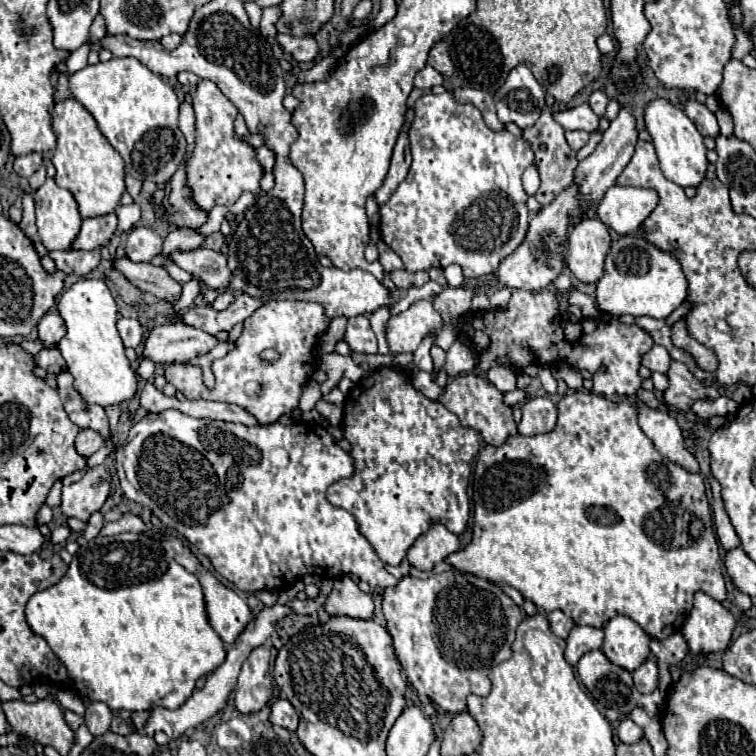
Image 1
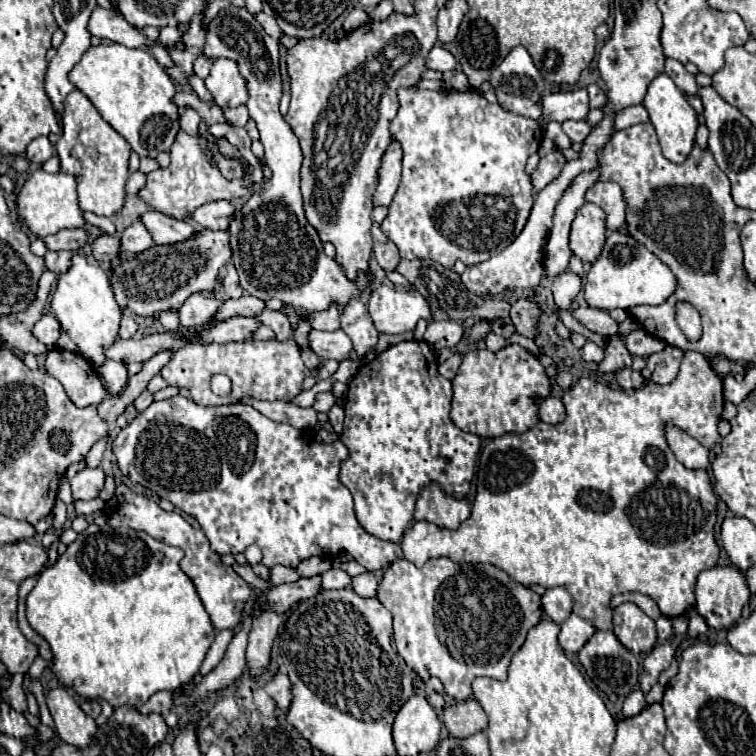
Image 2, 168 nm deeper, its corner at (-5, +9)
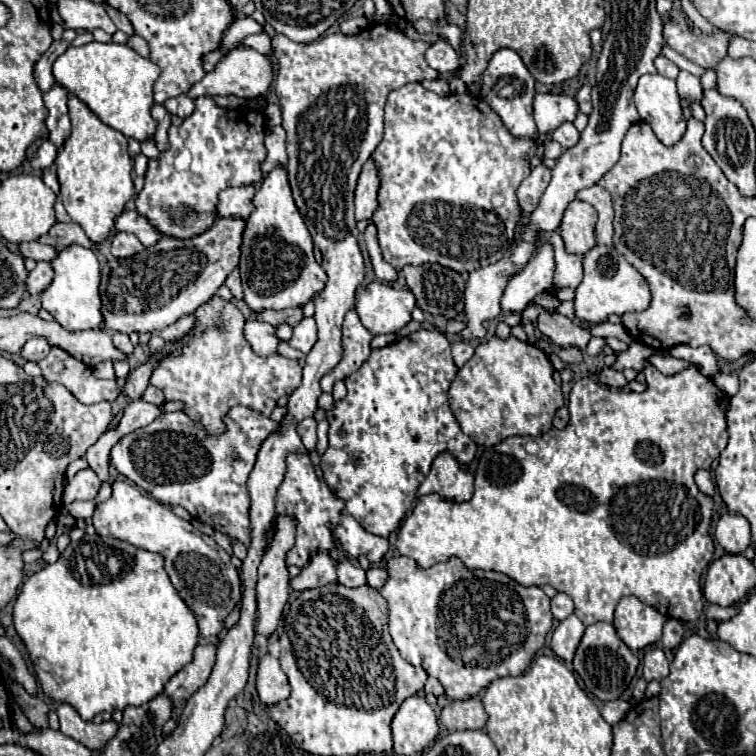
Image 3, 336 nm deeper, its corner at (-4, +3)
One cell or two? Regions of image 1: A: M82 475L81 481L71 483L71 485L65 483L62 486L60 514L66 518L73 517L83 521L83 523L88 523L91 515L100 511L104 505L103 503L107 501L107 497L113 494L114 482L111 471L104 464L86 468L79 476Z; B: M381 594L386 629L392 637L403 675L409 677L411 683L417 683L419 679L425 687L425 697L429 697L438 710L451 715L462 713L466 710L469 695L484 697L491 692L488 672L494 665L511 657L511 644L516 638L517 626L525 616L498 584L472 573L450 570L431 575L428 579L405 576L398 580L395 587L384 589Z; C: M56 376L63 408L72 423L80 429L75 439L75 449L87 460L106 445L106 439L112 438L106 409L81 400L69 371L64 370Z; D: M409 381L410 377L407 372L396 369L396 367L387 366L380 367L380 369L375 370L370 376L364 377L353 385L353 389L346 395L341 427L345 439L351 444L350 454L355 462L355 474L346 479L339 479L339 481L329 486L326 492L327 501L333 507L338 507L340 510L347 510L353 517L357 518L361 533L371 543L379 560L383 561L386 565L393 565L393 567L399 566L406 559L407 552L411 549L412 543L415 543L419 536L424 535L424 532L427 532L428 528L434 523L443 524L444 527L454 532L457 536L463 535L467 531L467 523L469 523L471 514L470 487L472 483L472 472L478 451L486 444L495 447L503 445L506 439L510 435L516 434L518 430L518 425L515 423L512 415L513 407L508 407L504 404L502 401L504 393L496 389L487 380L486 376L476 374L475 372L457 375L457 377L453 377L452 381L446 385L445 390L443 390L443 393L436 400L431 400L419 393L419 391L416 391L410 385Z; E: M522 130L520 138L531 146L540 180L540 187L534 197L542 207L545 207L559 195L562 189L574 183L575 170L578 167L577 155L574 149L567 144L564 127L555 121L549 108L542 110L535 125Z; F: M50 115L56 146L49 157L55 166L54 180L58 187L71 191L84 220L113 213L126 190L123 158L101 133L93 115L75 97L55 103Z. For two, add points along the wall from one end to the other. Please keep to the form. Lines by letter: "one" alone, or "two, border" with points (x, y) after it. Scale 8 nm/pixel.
A: one
B: one
C: two, border (80, 430), (82, 428), (90, 428), (105, 440)
D: two, border (436, 400), (450, 410), (465, 426), (473, 428), (478, 433), (483, 444)
E: one
F: one

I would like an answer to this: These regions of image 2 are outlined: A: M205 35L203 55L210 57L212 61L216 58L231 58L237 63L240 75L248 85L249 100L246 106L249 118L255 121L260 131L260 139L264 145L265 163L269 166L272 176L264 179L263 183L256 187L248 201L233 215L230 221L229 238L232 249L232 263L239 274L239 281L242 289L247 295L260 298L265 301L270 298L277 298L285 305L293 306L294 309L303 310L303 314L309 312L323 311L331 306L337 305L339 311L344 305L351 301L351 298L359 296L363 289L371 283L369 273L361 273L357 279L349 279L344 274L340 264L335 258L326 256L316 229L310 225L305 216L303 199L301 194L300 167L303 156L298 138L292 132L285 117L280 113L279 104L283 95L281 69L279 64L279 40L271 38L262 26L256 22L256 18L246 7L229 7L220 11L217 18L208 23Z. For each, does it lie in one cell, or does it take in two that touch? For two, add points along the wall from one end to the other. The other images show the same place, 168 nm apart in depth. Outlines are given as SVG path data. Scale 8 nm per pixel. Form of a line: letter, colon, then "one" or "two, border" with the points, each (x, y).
A: one

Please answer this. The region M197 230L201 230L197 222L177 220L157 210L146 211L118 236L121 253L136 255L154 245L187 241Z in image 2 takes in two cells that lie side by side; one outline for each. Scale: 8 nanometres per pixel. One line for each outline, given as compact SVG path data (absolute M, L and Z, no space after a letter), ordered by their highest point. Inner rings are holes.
M150 210L144 212L139 218L142 222L155 245L171 245L176 242L187 241L195 231L201 230L201 226L197 222L177 220L157 212L157 210Z
M139 221L130 224L128 228L124 229L122 235L119 235L118 237L122 254L136 255L155 245L146 226Z

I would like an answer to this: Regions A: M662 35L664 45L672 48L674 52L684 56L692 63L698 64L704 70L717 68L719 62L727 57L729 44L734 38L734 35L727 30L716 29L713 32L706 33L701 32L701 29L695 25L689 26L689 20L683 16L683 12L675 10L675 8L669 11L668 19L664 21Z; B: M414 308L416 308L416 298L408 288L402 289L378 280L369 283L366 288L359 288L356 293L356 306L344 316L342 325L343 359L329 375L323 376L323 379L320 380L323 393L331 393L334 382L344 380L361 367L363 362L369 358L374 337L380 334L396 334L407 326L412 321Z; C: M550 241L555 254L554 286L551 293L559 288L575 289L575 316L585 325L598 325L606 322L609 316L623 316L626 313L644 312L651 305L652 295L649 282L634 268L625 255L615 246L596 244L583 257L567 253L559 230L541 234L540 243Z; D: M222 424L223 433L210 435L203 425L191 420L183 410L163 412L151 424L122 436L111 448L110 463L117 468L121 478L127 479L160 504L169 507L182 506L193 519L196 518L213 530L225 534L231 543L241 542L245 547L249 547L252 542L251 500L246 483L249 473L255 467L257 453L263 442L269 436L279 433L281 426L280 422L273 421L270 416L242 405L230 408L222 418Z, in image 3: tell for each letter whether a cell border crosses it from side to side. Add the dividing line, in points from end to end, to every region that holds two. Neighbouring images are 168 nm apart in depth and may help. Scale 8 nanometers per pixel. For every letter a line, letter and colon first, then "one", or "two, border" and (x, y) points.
A: one
B: two, border (354, 308), (360, 323), (373, 337)
C: two, border (582, 257), (582, 279), (576, 286), (576, 289)
D: one

